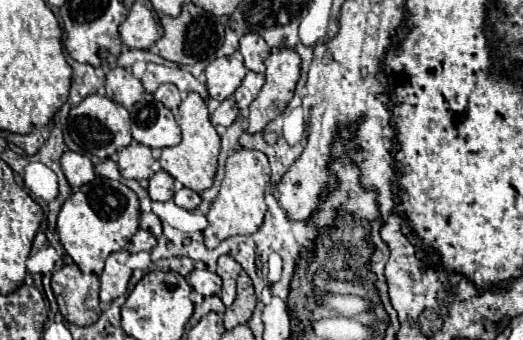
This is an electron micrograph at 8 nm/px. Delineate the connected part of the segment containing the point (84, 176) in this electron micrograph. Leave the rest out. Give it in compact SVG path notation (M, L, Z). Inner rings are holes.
M66 151L60 159L60 165L62 165L62 171L74 191L80 189L80 185L86 185L88 181L94 179L94 165L86 155Z

